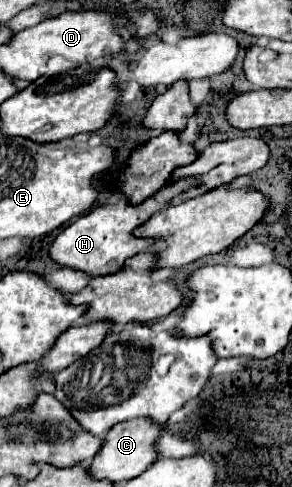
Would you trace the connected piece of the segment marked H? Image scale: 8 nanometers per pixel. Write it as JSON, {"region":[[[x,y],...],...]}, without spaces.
{"region":[[[180,179],[180,181],[172,181],[168,183],[162,191],[156,191],[154,195],[150,195],[150,199],[138,203],[138,205],[130,205],[126,199],[108,205],[108,207],[96,207],[90,213],[74,219],[72,223],[66,225],[66,229],[54,239],[52,247],[50,247],[50,259],[58,265],[82,271],[90,277],[96,275],[108,275],[108,273],[116,273],[120,271],[120,267],[124,265],[124,259],[134,257],[140,251],[150,249],[156,241],[154,239],[136,239],[132,235],[132,231],[144,223],[148,217],[152,217],[154,213],[158,213],[166,201],[170,201],[172,197],[176,197],[180,191],[188,189],[192,185],[190,179]]]}

